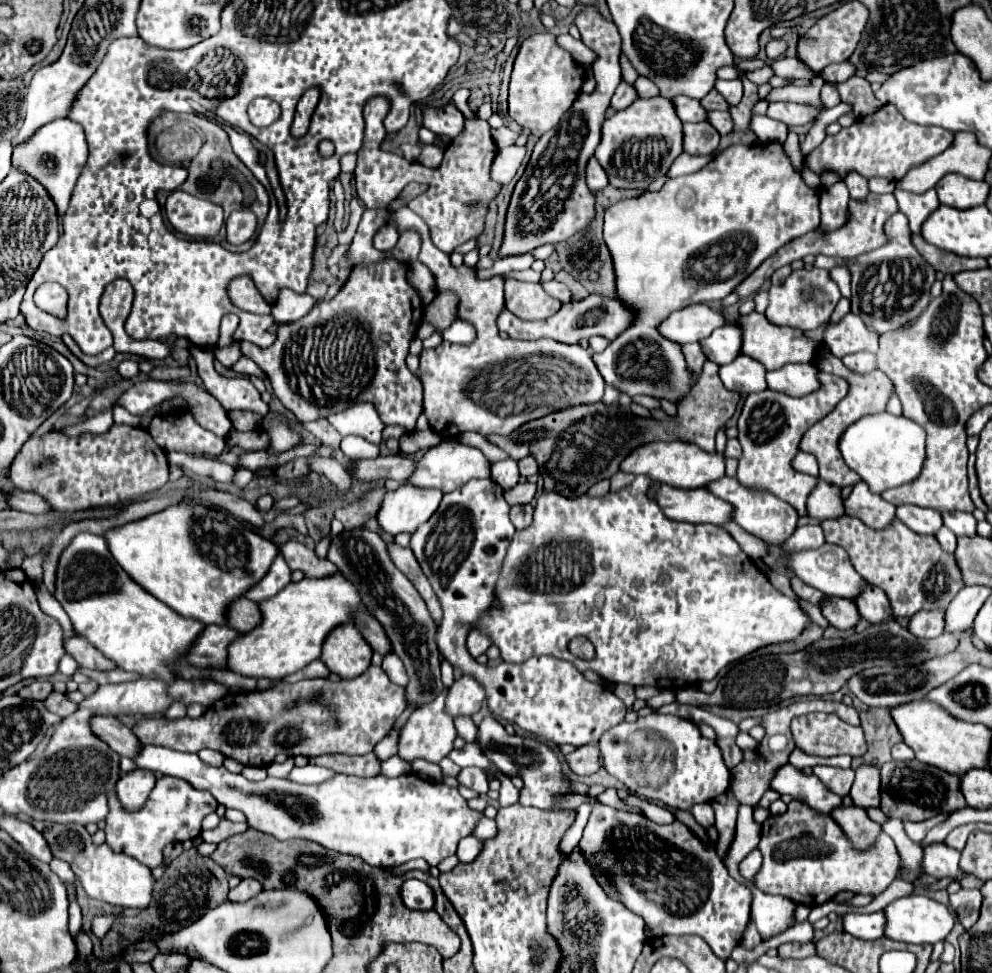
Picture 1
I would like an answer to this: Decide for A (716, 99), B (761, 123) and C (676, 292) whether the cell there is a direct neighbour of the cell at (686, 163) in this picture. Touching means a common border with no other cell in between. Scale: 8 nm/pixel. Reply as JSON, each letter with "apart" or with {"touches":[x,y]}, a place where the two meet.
{"A":"apart","B":"apart","C":{"touches":[695,171]}}

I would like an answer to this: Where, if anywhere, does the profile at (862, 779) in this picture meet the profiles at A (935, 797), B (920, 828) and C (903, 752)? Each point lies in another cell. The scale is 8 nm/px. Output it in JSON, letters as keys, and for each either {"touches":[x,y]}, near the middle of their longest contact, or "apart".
{"A":{"touches":[880,786]},"B":"apart","C":"apart"}

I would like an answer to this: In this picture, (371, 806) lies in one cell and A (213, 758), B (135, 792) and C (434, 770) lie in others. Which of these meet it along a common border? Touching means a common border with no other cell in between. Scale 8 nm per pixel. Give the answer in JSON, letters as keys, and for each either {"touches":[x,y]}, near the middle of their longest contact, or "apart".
{"A":{"touches":[207,763]},"B":{"touches":[145,768]},"C":{"touches":[427,778]}}

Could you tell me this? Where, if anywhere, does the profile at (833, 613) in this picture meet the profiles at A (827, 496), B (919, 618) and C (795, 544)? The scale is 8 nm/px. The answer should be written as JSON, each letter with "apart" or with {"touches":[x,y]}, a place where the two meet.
{"A":"apart","B":"apart","C":"apart"}

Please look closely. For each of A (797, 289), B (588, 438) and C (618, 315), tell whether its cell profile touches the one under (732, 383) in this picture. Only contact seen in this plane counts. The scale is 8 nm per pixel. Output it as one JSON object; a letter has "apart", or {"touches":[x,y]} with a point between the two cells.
{"A":"apart","B":{"touches":[725,385]},"C":"apart"}

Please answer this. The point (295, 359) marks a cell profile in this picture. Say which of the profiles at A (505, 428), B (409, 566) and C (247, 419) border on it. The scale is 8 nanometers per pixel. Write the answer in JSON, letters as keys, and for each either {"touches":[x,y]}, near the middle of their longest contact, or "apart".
{"A":{"touches":[422,390]},"B":"apart","C":"apart"}

